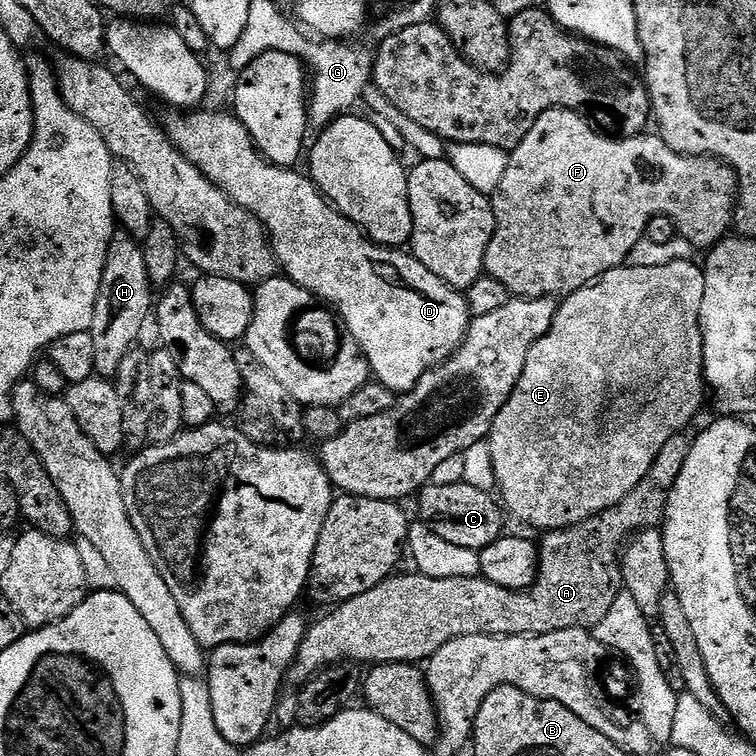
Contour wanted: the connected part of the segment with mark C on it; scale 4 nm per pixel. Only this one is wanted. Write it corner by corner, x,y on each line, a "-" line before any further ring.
429,482
418,493
418,501
420,500
418,520
438,538
451,542
454,546
466,546
466,550
479,552
502,536
500,530
502,508
495,499
492,501
492,498
489,493
463,482
450,486
438,486

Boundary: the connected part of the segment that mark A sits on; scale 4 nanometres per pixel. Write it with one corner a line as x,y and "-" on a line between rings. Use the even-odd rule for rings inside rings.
681,434
670,438
654,458
646,478
626,494
614,506
594,514
581,524
571,524
568,528
554,528
543,533
544,541
539,541
539,567
536,580
527,591
504,589
484,579
483,576
467,576
466,578
430,578
419,574
388,576
374,590
366,590
366,594
358,594
358,598
350,598
337,603
329,616
324,616
316,625
305,631
296,659
288,670
287,679
303,686
312,677
326,668
351,662
353,665
375,666
377,664
415,664
426,662
446,642
455,636
473,636
474,634
490,634
491,636
537,636
550,634
558,630
571,628
595,629
610,606
614,606
614,598
622,591
620,575
620,558
626,541
643,532
646,528
656,528
664,519
664,511
668,509
668,493
676,484
678,474
688,457
690,440

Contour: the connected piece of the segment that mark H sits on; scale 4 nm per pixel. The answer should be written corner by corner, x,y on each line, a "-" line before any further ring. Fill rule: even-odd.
127,234
113,235
108,244
102,282
98,286
98,298
94,302
94,318
90,329
94,338
92,371
95,375
101,378
116,377
122,358
128,354
129,349
137,347
136,339
141,331
141,323
153,312
154,285
146,274
143,247

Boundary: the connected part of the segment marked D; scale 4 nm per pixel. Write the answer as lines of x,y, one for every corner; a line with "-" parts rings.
184,110
172,114
166,123
170,142
214,186
218,186
242,210
254,214
268,233
268,243
276,255
283,275
298,286
310,290
331,307
341,325
354,338
368,360
371,375
395,394
411,390
424,372
441,364
464,340
470,323
468,301
457,289
451,288
438,274
430,274
422,262
404,250
375,244
358,225
336,211
303,171
280,167
265,160
243,122
224,110

